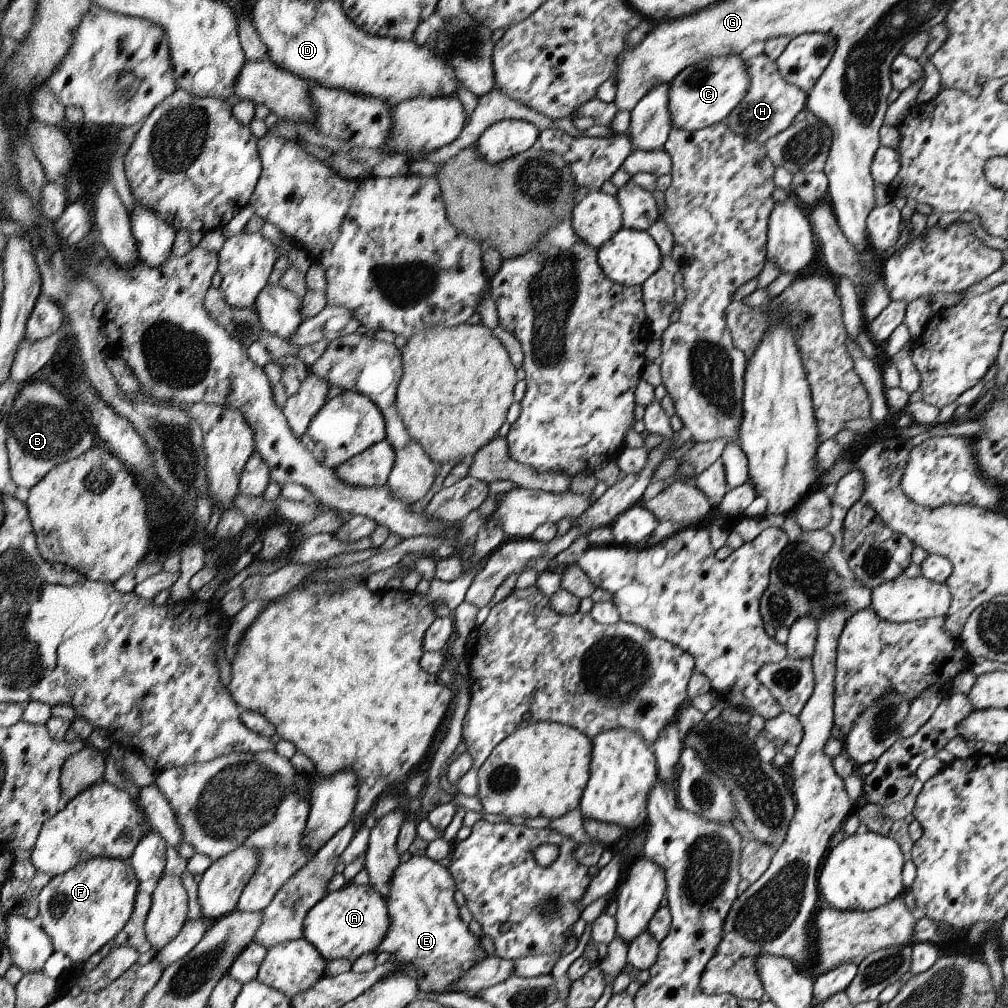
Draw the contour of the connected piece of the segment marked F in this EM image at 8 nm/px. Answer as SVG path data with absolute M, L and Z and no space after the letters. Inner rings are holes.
M96 857L86 863L80 863L63 875L52 877L52 880L40 891L38 900L40 918L43 920L42 927L51 937L54 949L68 955L74 962L81 960L85 963L92 954L96 954L126 926L134 910L136 886L138 880L129 859Z

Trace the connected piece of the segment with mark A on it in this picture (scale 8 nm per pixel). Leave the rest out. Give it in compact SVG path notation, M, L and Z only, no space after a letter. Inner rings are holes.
M347 882L343 888L325 894L325 897L308 911L303 922L303 937L316 947L316 950L327 960L346 959L353 963L362 955L377 954L383 940L387 938L391 916L385 898L370 884L355 885Z

